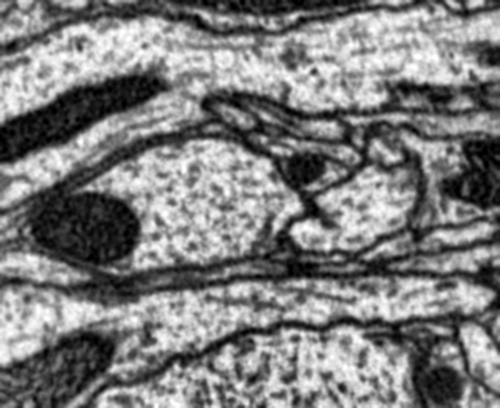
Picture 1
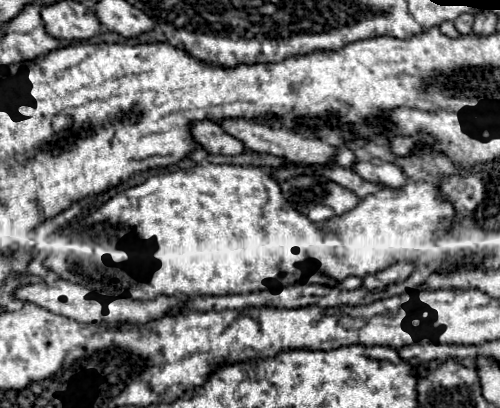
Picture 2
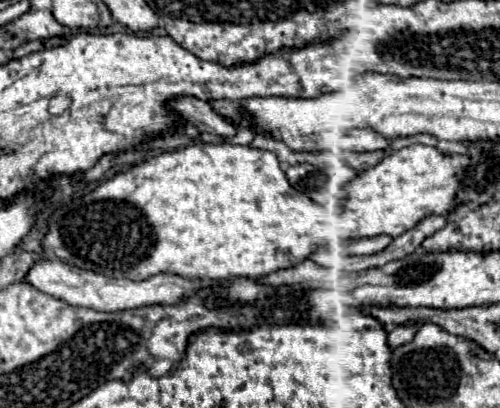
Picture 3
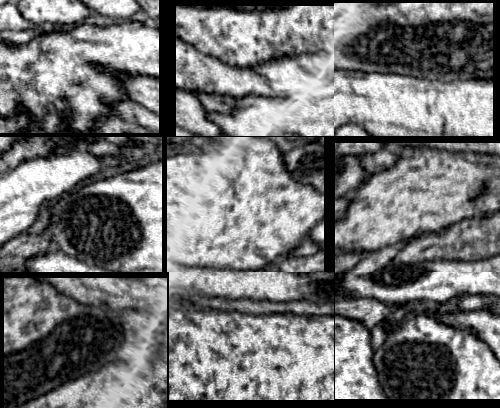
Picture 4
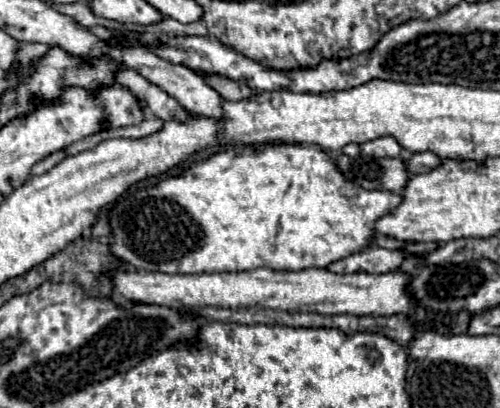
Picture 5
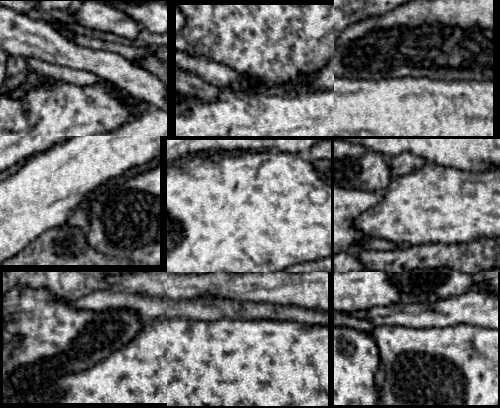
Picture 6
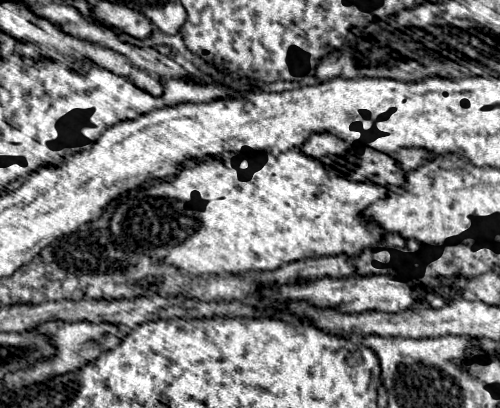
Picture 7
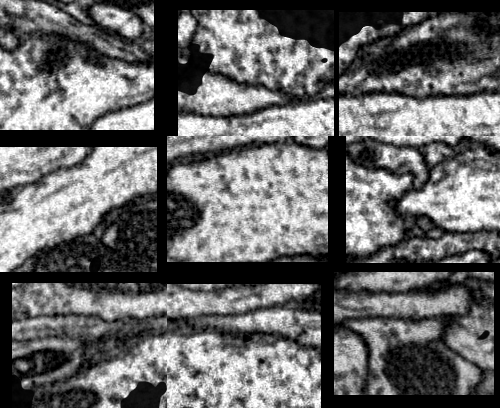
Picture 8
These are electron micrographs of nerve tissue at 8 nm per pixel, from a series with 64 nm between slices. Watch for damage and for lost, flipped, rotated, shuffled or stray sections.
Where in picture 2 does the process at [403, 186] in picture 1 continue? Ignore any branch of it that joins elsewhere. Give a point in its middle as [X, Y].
[391, 228]

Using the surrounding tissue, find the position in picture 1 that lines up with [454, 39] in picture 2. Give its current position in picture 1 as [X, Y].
[451, 9]

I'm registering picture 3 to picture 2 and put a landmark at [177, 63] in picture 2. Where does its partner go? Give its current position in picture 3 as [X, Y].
[176, 51]

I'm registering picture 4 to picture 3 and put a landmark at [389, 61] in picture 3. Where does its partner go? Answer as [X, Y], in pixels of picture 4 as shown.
[373, 59]

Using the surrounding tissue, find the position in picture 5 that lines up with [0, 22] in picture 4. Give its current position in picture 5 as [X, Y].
[62, 19]

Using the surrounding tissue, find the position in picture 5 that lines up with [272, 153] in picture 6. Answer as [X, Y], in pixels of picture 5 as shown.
[304, 150]

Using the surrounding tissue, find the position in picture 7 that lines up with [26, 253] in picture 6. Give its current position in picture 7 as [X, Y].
[37, 260]

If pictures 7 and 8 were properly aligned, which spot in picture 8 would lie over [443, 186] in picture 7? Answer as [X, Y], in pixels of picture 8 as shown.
[458, 181]

